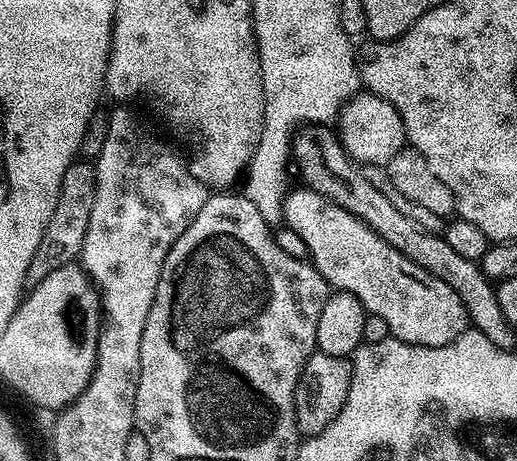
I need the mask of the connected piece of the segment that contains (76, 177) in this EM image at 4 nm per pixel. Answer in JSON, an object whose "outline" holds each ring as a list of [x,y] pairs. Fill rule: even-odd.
{"outline":[[[80,163],[69,165],[61,180],[55,211],[52,212],[48,220],[43,239],[40,240],[39,247],[35,249],[34,258],[31,259],[31,264],[27,269],[25,284],[28,288],[33,288],[45,279],[51,271],[72,264],[80,256],[87,226],[91,219],[91,210],[94,206],[95,185],[96,172],[94,170],[85,171]]]}

